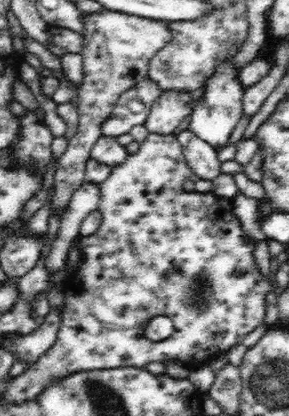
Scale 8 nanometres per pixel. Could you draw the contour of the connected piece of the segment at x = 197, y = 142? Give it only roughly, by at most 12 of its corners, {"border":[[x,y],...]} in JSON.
{"border":[[190,129],[176,134],[192,173],[222,174],[218,152]]}

